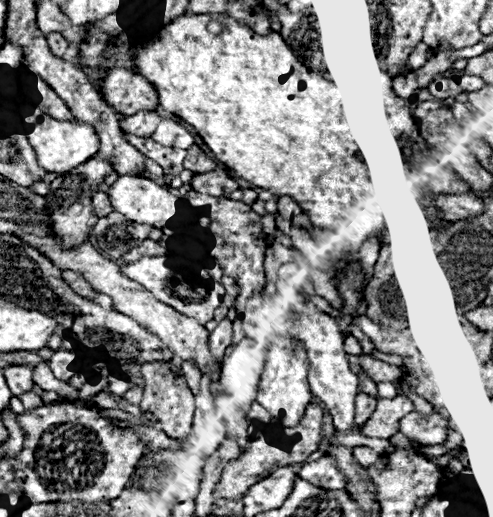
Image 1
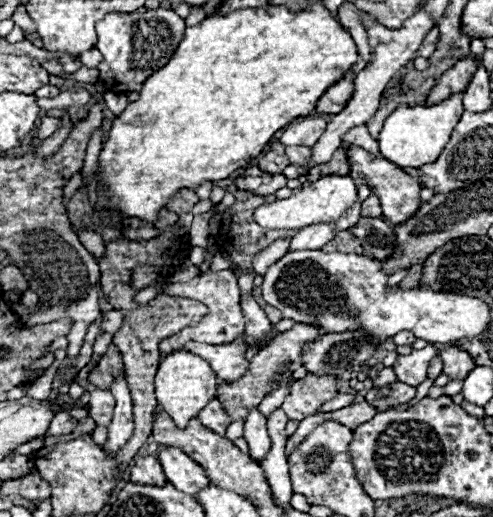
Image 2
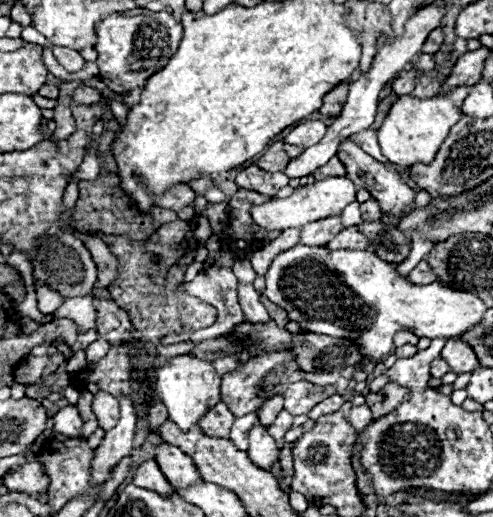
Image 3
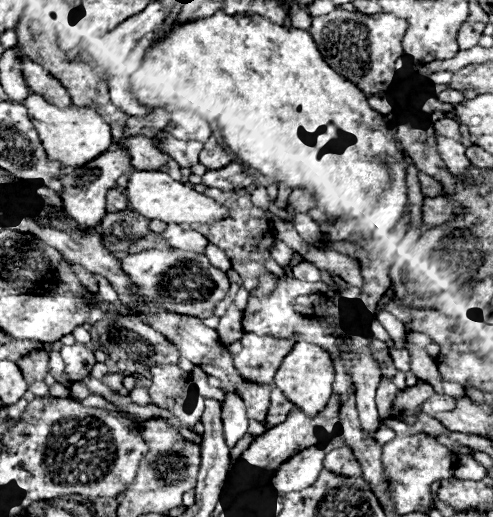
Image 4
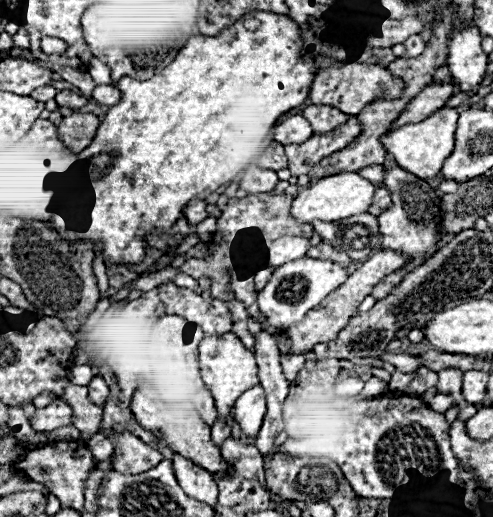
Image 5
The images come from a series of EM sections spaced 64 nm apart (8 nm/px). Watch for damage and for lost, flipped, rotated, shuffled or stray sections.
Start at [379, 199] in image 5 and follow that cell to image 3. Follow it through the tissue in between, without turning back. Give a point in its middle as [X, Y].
[371, 210]

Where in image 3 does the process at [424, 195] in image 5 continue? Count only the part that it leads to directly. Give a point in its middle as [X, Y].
[385, 184]

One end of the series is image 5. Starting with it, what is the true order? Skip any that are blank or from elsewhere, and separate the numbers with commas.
5, 1, 4, 2, 3

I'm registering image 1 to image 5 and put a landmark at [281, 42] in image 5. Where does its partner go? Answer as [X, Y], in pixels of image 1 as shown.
[187, 45]

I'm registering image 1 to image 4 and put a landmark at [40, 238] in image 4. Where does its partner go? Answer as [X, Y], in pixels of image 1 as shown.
[28, 243]

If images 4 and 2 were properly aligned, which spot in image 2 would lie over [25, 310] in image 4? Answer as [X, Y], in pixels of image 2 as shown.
[462, 314]

